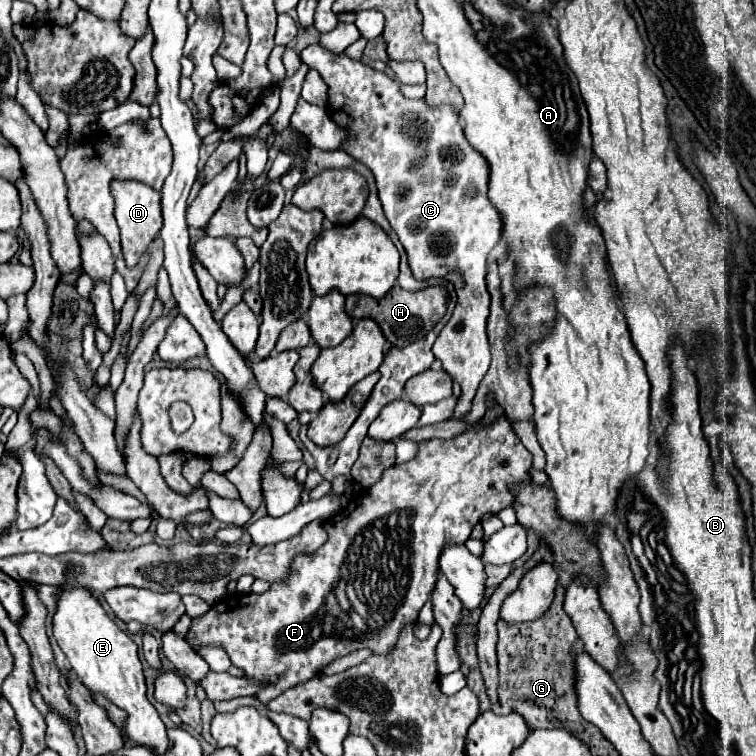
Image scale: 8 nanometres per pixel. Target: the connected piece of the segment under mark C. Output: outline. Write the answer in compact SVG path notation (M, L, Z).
M319 43L306 47L300 53L300 58L308 68L318 70L318 74L326 82L328 86L326 110L330 118L334 118L334 122L350 134L350 138L342 144L340 150L348 152L354 160L366 164L372 170L384 214L408 254L414 278L419 281L439 278L445 275L446 269L448 272L446 278L451 275L456 282L458 304L452 312L452 318L448 320L438 340L434 342L432 352L442 362L442 368L462 386L462 396L452 414L454 420L460 420L470 412L476 388L480 380L486 376L490 366L490 346L486 336L490 294L486 290L486 266L490 252L494 250L494 246L502 236L504 222L500 212L488 198L488 178L490 178L488 162L480 152L476 152L468 144L454 106L430 108L424 102L424 98L420 100L406 98L400 92L400 82L396 78L380 70L374 70L362 60L352 60L344 52L332 54Z

